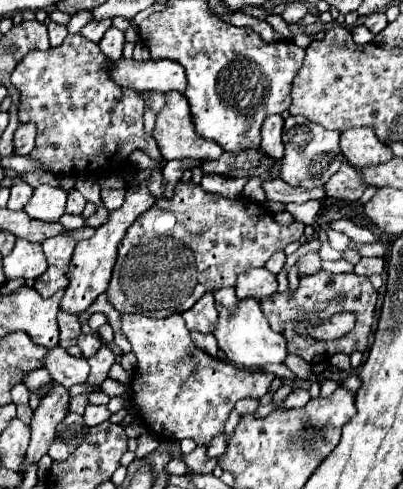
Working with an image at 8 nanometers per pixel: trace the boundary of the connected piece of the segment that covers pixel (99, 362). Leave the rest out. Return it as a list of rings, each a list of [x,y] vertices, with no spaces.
[[[103,343],[101,349],[91,357],[89,365],[91,365],[91,373],[89,373],[89,381],[91,385],[101,385],[107,377],[109,377],[109,369],[115,363],[115,353]]]

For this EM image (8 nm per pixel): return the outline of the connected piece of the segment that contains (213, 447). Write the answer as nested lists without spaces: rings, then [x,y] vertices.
[[[224,433],[215,437],[212,442],[207,446],[207,456],[217,458],[225,452],[227,442]]]

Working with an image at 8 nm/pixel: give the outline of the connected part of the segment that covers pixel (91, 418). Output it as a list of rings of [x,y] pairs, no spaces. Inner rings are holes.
[[[87,405],[87,409],[85,409],[85,423],[89,425],[89,427],[93,427],[93,425],[99,425],[101,421],[107,421],[109,417],[111,417],[111,411],[107,409],[107,407],[99,407],[99,405]]]

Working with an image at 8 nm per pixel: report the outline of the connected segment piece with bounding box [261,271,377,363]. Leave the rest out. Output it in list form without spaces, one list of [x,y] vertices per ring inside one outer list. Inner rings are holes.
[[[319,271],[319,273],[313,273],[313,275],[301,277],[299,287],[293,293],[287,289],[285,293],[273,293],[271,297],[263,297],[261,299],[261,309],[263,309],[265,317],[269,319],[271,329],[279,331],[287,337],[287,351],[299,355],[307,363],[315,363],[315,361],[323,359],[325,355],[329,357],[333,353],[351,355],[355,351],[365,351],[367,341],[369,341],[369,333],[371,333],[371,325],[373,325],[375,303],[377,303],[377,291],[373,289],[373,285],[367,277],[359,277],[355,273],[333,275],[333,273],[327,273],[327,271]],[[341,311],[355,313],[355,329],[339,341],[329,341],[329,347],[321,347],[325,343],[321,343],[313,337],[303,337],[295,329],[295,321],[299,319],[299,313],[303,313],[303,317],[307,317],[307,321],[311,321],[315,325],[319,321],[325,321],[325,315],[335,315],[335,313],[341,313]]]

